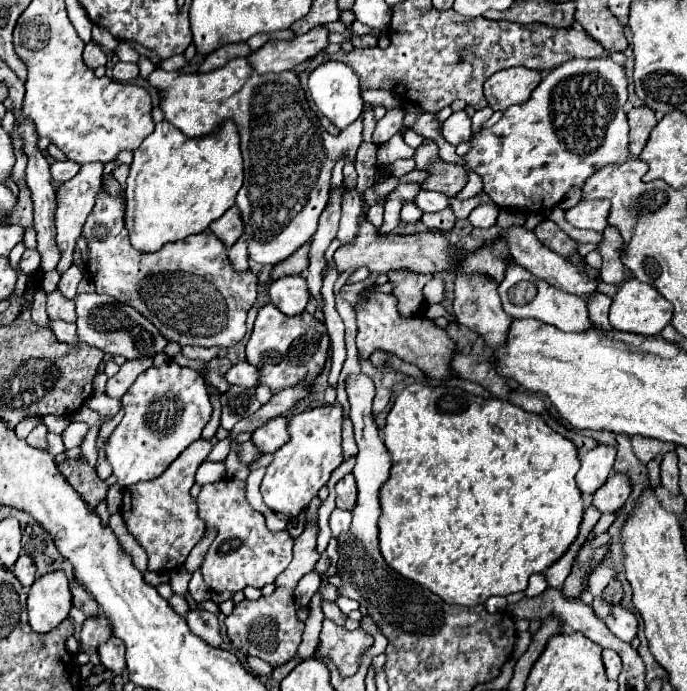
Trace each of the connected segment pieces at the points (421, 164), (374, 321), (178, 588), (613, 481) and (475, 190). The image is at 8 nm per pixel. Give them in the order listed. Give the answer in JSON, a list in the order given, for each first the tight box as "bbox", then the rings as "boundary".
[{"bbox":[414,140,438,168],"boundary":[[[426,140],[420,148],[416,148],[414,160],[416,160],[416,166],[418,168],[426,168],[436,158],[438,158],[438,146],[432,140]]]},{"bbox":[356,292,456,382],"boundary":[[[370,292],[368,296],[360,296],[356,304],[358,312],[358,338],[356,346],[360,352],[360,360],[368,360],[374,350],[386,350],[400,360],[418,366],[428,378],[436,382],[446,382],[454,378],[450,370],[450,360],[456,352],[456,344],[448,338],[446,330],[438,328],[430,318],[402,318],[396,310],[396,298],[392,294]]]},{"bbox":[170,566,192,596],"boundary":[[[183,566],[178,567],[170,572],[170,585],[175,594],[184,596],[188,592],[188,584],[192,577]]]},{"bbox":[588,472,630,512],"boundary":[[[612,472],[612,476],[608,476],[608,480],[592,494],[588,502],[596,506],[600,512],[616,512],[618,508],[622,508],[630,492],[630,478],[624,472]]]},{"bbox":[457,169,483,200],"boundary":[[[467,169],[466,172],[468,174],[469,180],[466,186],[460,192],[460,194],[458,194],[457,198],[459,200],[472,198],[476,196],[479,192],[481,192],[483,189],[482,178],[480,178],[480,176],[478,176],[476,173],[470,172]]]}]

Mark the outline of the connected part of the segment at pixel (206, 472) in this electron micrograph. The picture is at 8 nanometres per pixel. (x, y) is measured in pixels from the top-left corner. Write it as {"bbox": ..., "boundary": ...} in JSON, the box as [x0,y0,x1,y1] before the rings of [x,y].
{"bbox":[196,462,226,484],"boundary":[[[204,462],[198,472],[196,472],[196,482],[198,484],[210,484],[226,478],[226,464],[224,462]]]}

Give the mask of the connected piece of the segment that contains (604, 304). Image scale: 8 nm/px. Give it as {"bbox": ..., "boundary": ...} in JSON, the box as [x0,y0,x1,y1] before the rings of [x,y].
{"bbox":[588,294,614,332],"boundary":[[[604,294],[592,296],[592,300],[588,302],[588,312],[590,312],[592,322],[594,322],[598,328],[602,328],[602,330],[612,332],[614,328],[612,328],[610,322],[608,322],[608,308],[610,308],[610,298],[604,296]]]}

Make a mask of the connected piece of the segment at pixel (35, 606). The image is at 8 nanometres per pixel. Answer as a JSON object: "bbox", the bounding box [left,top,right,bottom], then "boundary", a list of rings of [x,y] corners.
{"bbox":[28,570,72,634],"boundary":[[[62,570],[40,576],[28,590],[28,616],[30,626],[38,634],[54,630],[68,618],[72,606],[72,594],[68,578]]]}

